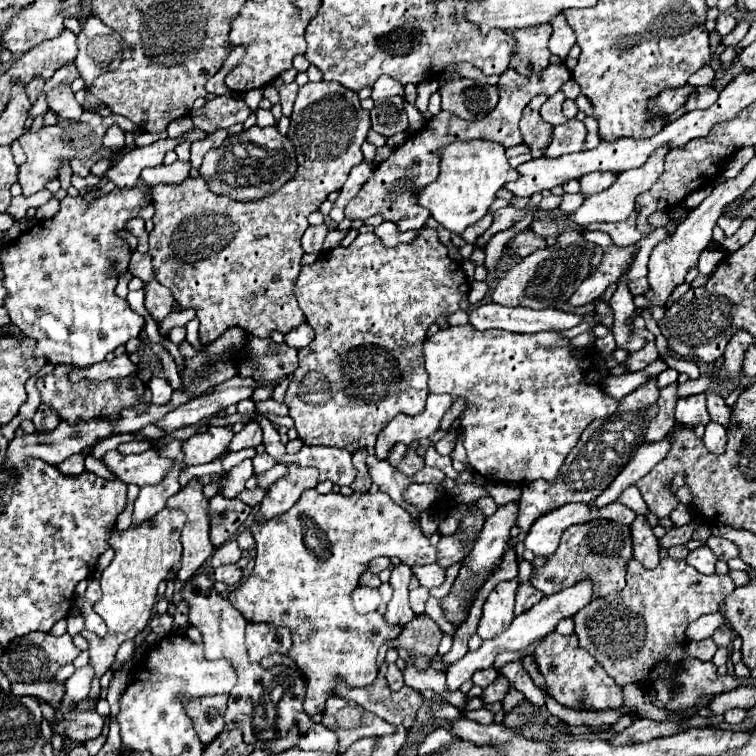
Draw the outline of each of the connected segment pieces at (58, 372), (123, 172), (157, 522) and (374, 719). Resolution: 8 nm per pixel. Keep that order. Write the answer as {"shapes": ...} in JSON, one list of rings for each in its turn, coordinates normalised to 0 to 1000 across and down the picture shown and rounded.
{"shapes":[[[[81,481],[81,484],[70,487],[67,495],[54,497],[49,503],[49,516],[54,519],[57,532],[67,534],[75,542],[81,556],[99,561],[104,556],[120,556],[126,550],[139,550],[139,553],[147,553],[147,558],[152,558],[163,537],[181,537],[187,532],[187,521],[192,516],[192,508],[176,497],[165,497],[157,503],[139,503],[139,505],[110,503],[104,508],[97,508],[91,503],[91,484]]],[[[253,172],[253,175],[247,175],[242,183],[237,183],[237,185],[226,185],[226,183],[221,183],[221,185],[210,185],[210,188],[205,188],[205,190],[200,190],[200,193],[189,193],[189,196],[173,196],[173,198],[168,198],[160,209],[157,209],[157,214],[152,214],[142,228],[139,228],[139,235],[144,238],[144,241],[149,241],[155,249],[173,249],[179,241],[181,241],[181,235],[184,235],[184,230],[187,230],[187,225],[189,222],[197,222],[197,220],[210,220],[210,217],[216,217],[216,206],[218,206],[218,201],[221,198],[229,198],[237,188],[242,188],[242,185],[266,185],[266,183],[271,183],[274,177],[271,175],[266,175],[266,172]]],[[[213,675],[200,688],[189,693],[171,696],[168,701],[157,704],[155,698],[147,701],[144,722],[149,725],[152,735],[147,746],[134,759],[134,783],[136,791],[123,802],[123,807],[139,820],[142,839],[139,844],[120,841],[118,847],[118,865],[120,878],[126,884],[126,897],[120,905],[118,926],[131,923],[131,899],[147,884],[157,854],[179,844],[200,820],[200,807],[208,796],[208,775],[218,767],[224,754],[239,741],[239,698],[245,693],[245,683],[237,675]]],[[[438,921],[433,926],[430,942],[427,942],[427,960],[446,968],[451,997],[475,976],[507,974],[507,971],[512,974],[522,966],[520,958],[480,939],[475,931],[459,929],[448,921]]]]}

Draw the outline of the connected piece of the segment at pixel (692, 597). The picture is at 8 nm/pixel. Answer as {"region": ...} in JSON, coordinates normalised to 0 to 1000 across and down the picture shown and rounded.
{"region":[[[840,738],[832,741],[829,746],[829,775],[811,788],[800,788],[792,794],[782,794],[771,807],[766,807],[758,820],[761,820],[761,839],[766,844],[766,852],[787,870],[792,878],[816,899],[819,907],[829,905],[848,905],[853,899],[869,902],[869,899],[882,899],[893,905],[893,913],[888,915],[888,929],[882,931],[882,939],[911,939],[925,931],[927,923],[940,923],[948,921],[951,915],[964,915],[978,907],[978,899],[972,894],[951,894],[948,886],[943,884],[940,876],[930,876],[925,870],[909,868],[909,828],[919,823],[922,817],[933,812],[943,812],[954,804],[956,794],[972,780],[972,772],[964,762],[933,762],[919,757],[906,741],[888,741],[888,738],[874,738],[874,743],[864,751],[856,754],[845,749]]]}

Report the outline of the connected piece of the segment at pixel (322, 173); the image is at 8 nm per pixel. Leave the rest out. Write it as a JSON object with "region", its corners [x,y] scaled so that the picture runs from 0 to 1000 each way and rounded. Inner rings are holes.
{"region":[[[409,108],[403,111],[401,116],[396,116],[393,122],[393,132],[390,132],[390,140],[388,140],[388,151],[385,151],[385,167],[382,167],[382,185],[388,188],[390,193],[390,204],[393,204],[393,228],[390,233],[364,257],[353,257],[348,265],[343,267],[313,267],[313,265],[306,265],[300,259],[290,259],[290,257],[282,257],[276,249],[274,249],[274,241],[261,233],[261,235],[247,235],[242,238],[239,243],[208,243],[202,249],[202,272],[205,272],[205,286],[202,286],[202,307],[197,310],[197,336],[202,341],[202,354],[205,354],[205,370],[210,370],[210,376],[216,376],[218,381],[226,384],[229,394],[237,399],[239,407],[258,407],[261,410],[261,421],[266,426],[263,431],[263,447],[269,455],[276,455],[276,452],[284,452],[300,434],[308,434],[308,431],[316,431],[321,437],[327,437],[332,444],[343,444],[343,447],[356,447],[361,437],[369,437],[374,442],[380,442],[382,437],[393,434],[396,429],[403,426],[403,415],[398,413],[390,392],[388,392],[388,381],[390,381],[390,370],[396,365],[396,357],[398,357],[398,339],[403,336],[401,328],[398,328],[398,312],[401,307],[406,304],[406,286],[417,278],[422,278],[425,267],[433,265],[433,259],[440,254],[440,251],[451,251],[464,222],[472,220],[475,214],[480,214],[480,204],[478,204],[478,190],[483,188],[485,183],[485,175],[491,169],[491,159],[488,159],[488,148],[483,148],[478,140],[475,140],[475,130],[470,122],[454,116],[451,111],[443,111],[443,108]]]}

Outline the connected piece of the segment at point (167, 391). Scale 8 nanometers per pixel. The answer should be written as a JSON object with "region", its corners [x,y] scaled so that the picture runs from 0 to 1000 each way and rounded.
{"region":[[[200,500],[197,516],[202,519],[200,534],[221,534],[226,529],[226,521],[229,521],[229,513],[224,511],[224,505],[218,500]]]}

